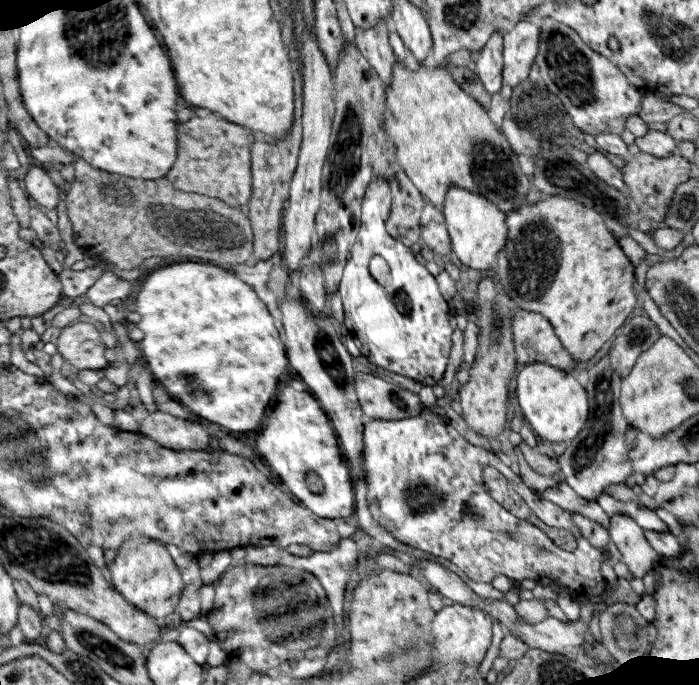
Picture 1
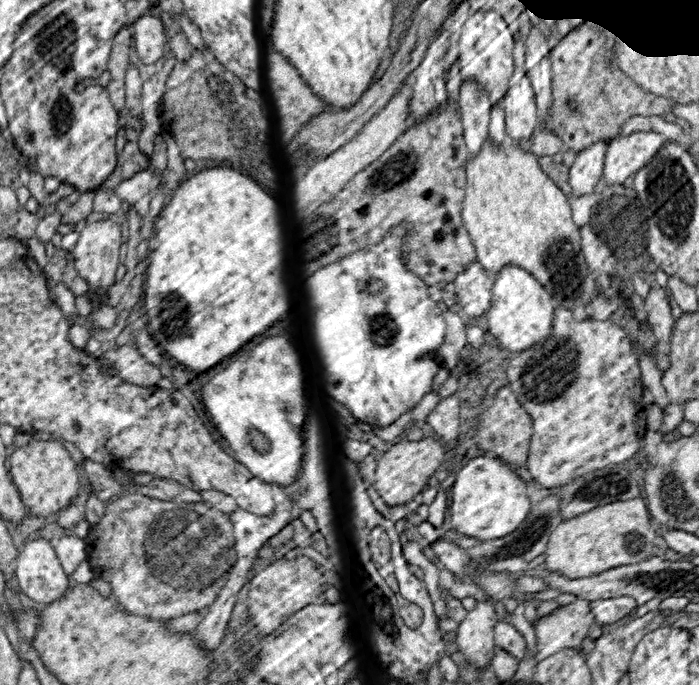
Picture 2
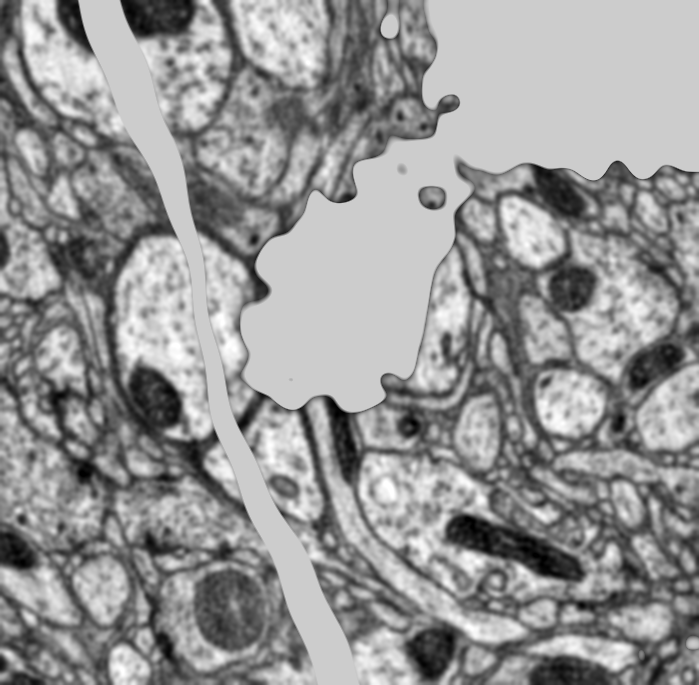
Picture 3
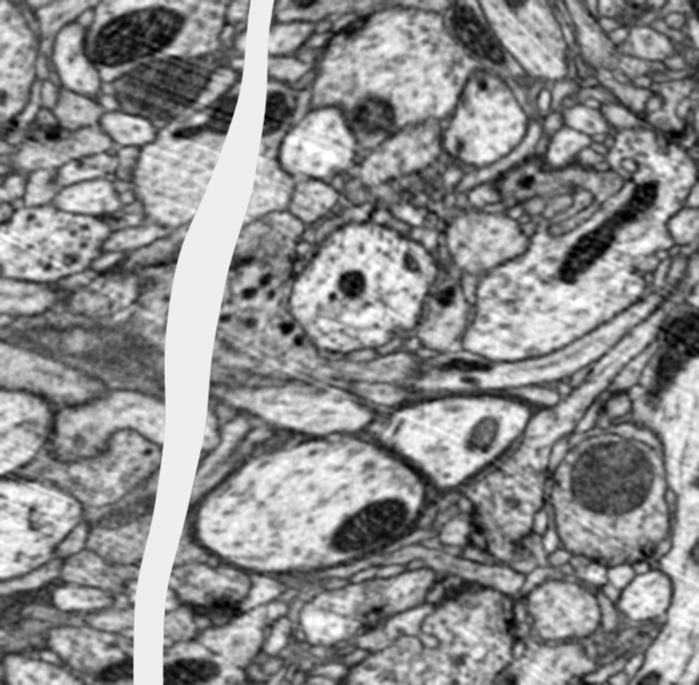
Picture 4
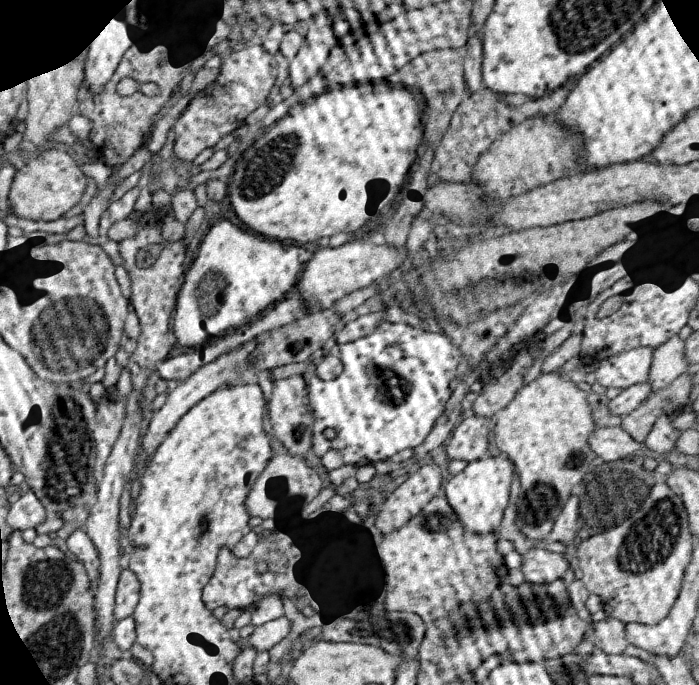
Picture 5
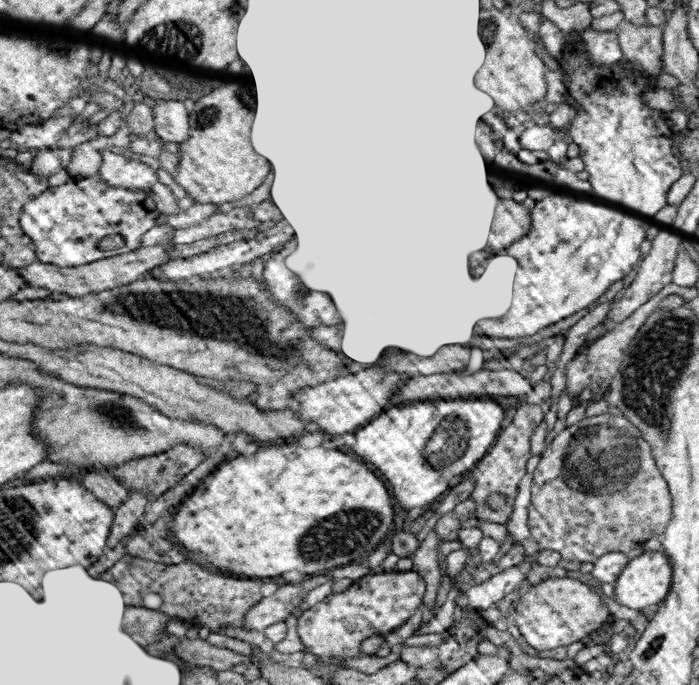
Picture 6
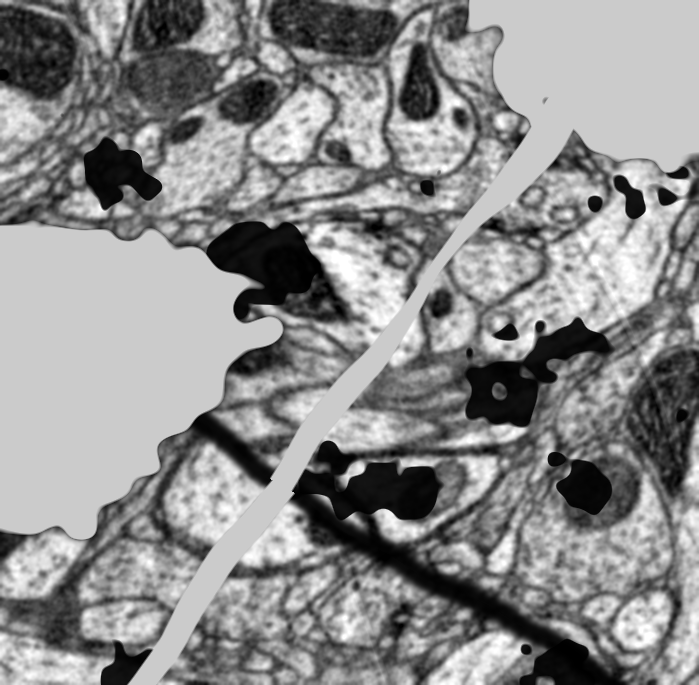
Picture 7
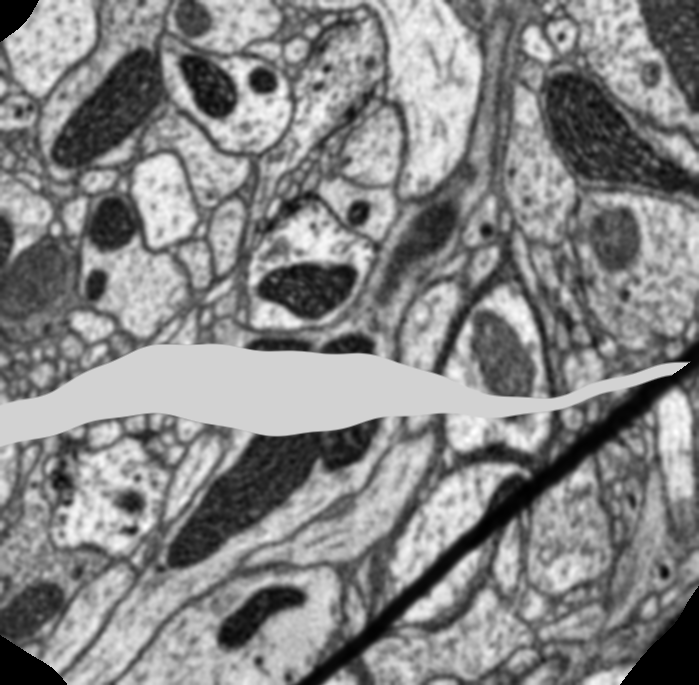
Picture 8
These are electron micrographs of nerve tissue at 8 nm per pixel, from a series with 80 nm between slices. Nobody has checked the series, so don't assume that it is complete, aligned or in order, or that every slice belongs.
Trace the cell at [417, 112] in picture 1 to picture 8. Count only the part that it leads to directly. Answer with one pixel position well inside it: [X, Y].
[145, 291]

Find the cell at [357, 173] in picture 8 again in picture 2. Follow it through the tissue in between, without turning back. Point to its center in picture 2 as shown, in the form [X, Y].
[400, 477]

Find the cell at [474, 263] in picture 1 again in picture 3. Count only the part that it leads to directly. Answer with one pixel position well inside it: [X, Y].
[533, 236]

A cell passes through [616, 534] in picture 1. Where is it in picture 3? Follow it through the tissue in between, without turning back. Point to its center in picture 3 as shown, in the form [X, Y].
[629, 506]

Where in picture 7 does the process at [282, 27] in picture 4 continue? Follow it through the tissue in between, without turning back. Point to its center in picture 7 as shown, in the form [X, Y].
[275, 58]

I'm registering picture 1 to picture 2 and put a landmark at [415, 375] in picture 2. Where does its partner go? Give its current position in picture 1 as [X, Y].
[438, 331]

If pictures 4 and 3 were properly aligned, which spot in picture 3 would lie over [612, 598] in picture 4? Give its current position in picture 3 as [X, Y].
[121, 637]

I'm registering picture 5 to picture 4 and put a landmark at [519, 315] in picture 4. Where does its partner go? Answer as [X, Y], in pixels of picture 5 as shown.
[228, 438]

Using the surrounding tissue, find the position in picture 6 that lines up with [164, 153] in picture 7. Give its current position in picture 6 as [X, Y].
[198, 132]

